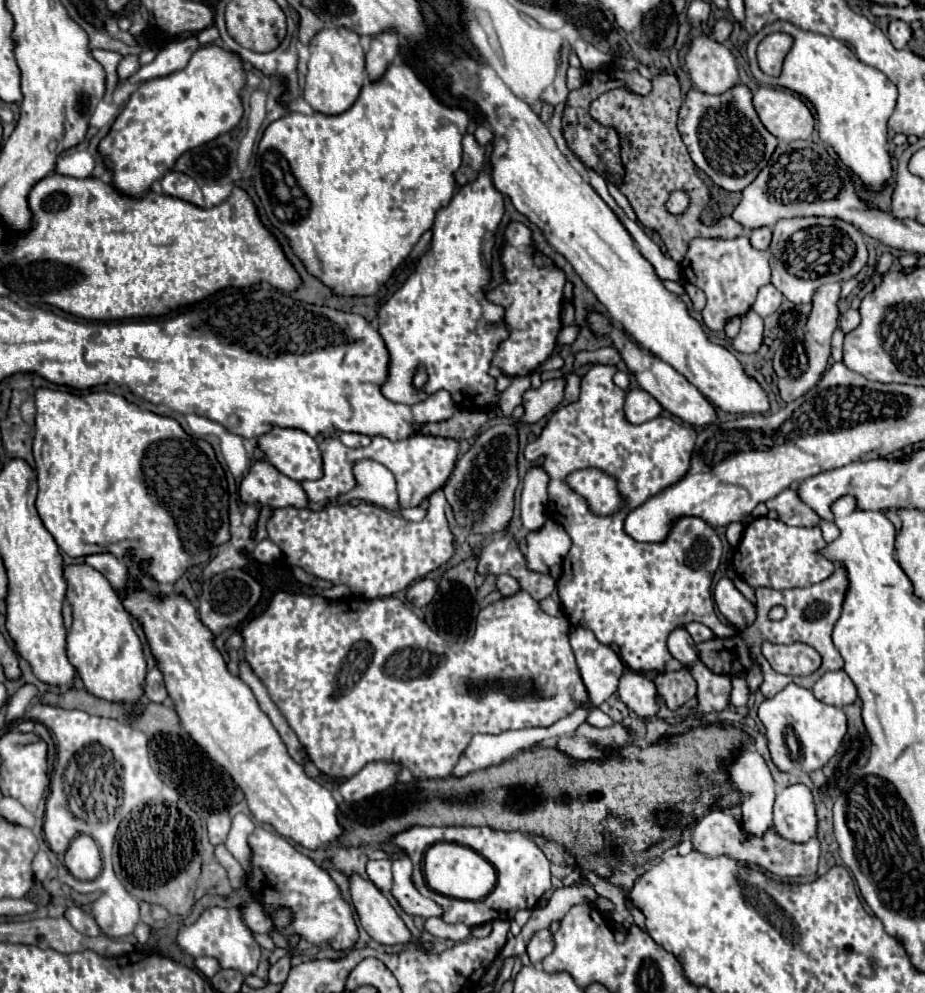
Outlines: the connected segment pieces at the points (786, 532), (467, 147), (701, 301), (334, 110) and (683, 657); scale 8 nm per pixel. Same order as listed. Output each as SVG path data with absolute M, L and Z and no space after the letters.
M758 517L744 529L742 541L738 543L732 559L732 567L740 579L750 587L770 587L770 589L790 589L808 587L828 579L834 573L834 563L820 555L828 543L824 541L820 529L790 527L778 519Z
M466 135L462 139L462 165L454 175L458 185L464 185L478 175L478 171L484 165L484 153L486 153L486 147L480 145L474 135Z
M686 283L686 293L688 293L688 297L690 297L690 301L692 301L692 309L696 311L696 313L700 313L702 309L704 309L704 305L706 305L706 297L704 297L704 293L700 291L700 289L696 289L694 285L688 285Z
M346 27L318 31L310 41L310 59L304 77L304 99L310 103L310 107L326 115L338 115L356 101L364 83L366 69L360 35Z
M674 629L668 637L668 649L674 659L678 659L684 667L692 667L698 661L696 645L686 629Z

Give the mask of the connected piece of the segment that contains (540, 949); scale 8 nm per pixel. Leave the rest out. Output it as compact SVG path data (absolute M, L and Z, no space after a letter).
M542 929L538 931L530 943L526 945L528 947L528 957L532 963L540 963L548 953L552 953L554 949L554 939L552 939L552 933L548 929Z

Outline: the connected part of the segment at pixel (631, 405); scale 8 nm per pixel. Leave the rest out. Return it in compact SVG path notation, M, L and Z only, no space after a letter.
M632 389L626 395L624 411L630 423L644 423L660 415L660 403L648 391Z

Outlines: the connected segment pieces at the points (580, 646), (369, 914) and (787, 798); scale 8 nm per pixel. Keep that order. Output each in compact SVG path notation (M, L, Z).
M574 627L570 631L570 645L576 655L582 681L588 689L590 703L596 707L618 691L618 683L626 667L618 653L612 647L602 645L590 629Z
M356 873L350 875L348 883L352 905L366 933L384 945L406 945L410 941L410 931L376 885Z
M788 785L778 791L774 801L774 827L790 841L808 841L816 837L812 793L806 785Z

